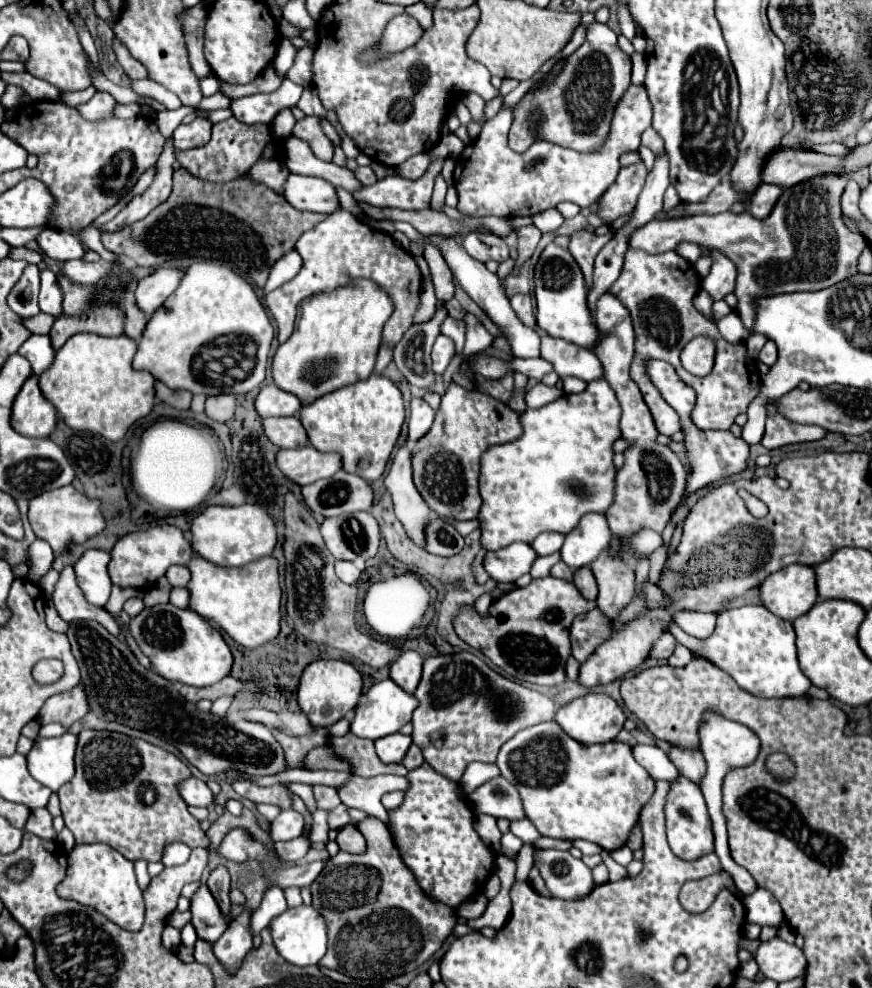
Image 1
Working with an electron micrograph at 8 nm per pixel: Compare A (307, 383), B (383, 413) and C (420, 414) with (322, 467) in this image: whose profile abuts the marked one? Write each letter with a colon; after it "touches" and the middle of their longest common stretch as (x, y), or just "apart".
A: apart
B: touches (328, 452)
C: apart

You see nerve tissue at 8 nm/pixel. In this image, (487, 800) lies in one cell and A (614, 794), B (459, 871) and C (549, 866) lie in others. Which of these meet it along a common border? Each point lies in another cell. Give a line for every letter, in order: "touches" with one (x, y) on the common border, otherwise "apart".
A: touches (517, 792)
B: touches (470, 806)
C: apart

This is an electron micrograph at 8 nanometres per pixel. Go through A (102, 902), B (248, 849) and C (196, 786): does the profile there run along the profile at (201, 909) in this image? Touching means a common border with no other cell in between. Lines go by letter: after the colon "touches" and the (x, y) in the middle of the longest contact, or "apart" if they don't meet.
A: apart
B: apart
C: apart

